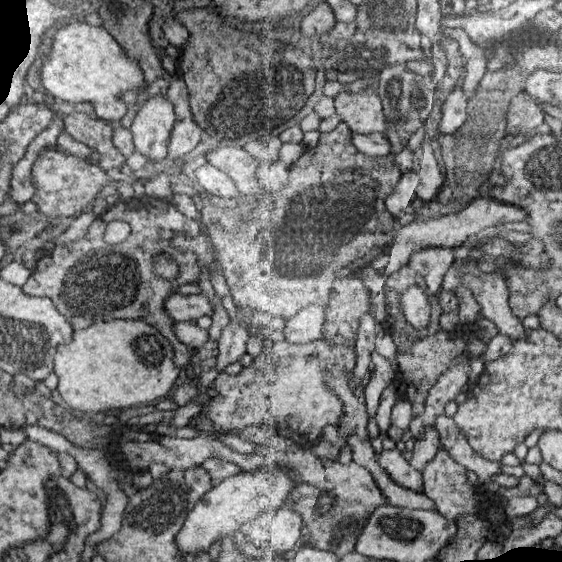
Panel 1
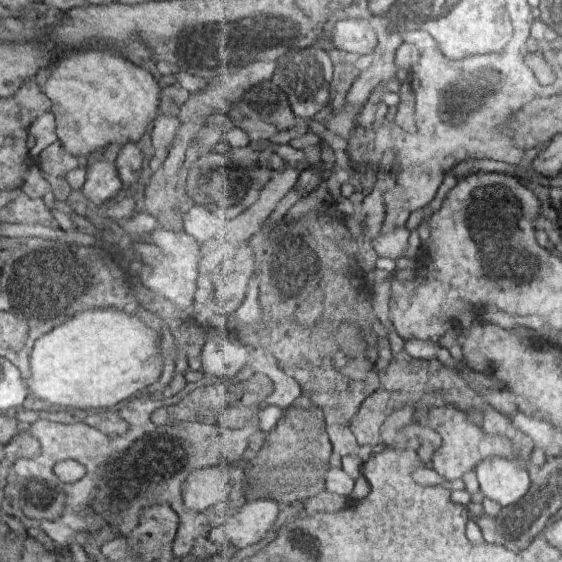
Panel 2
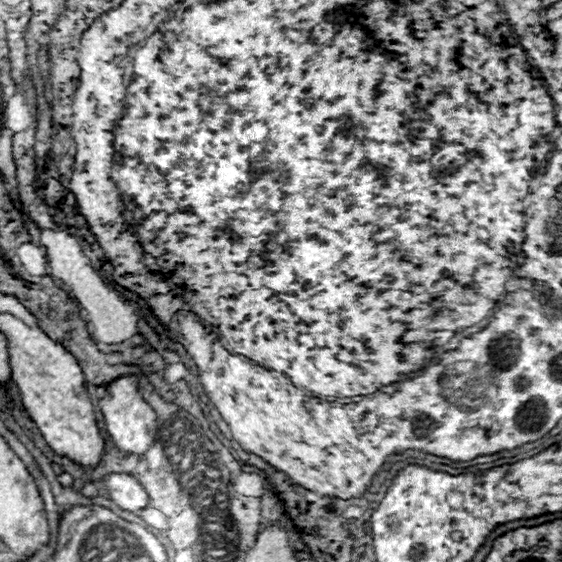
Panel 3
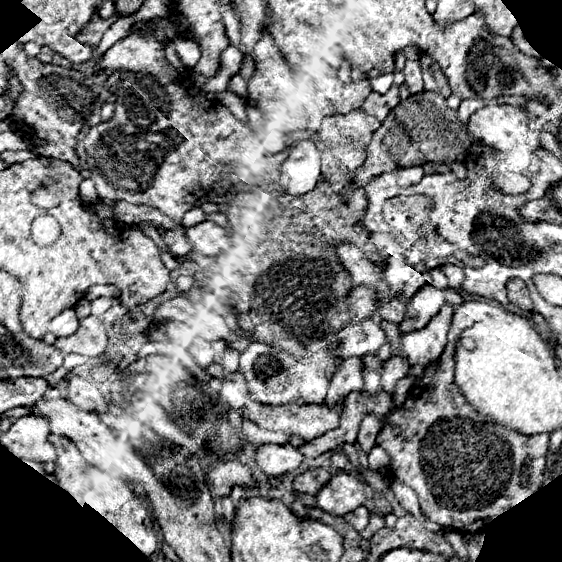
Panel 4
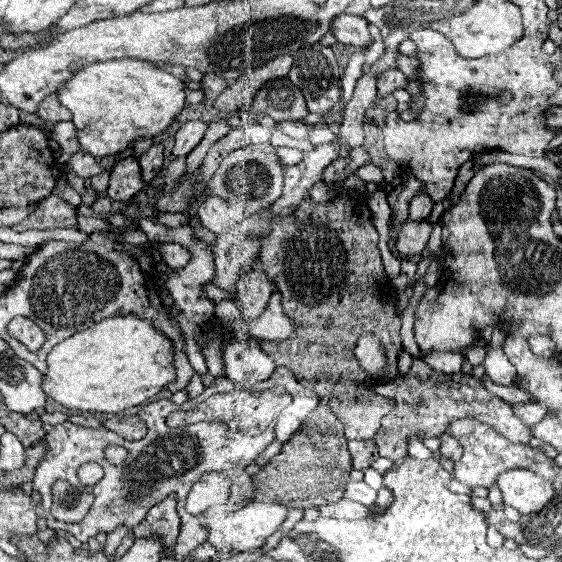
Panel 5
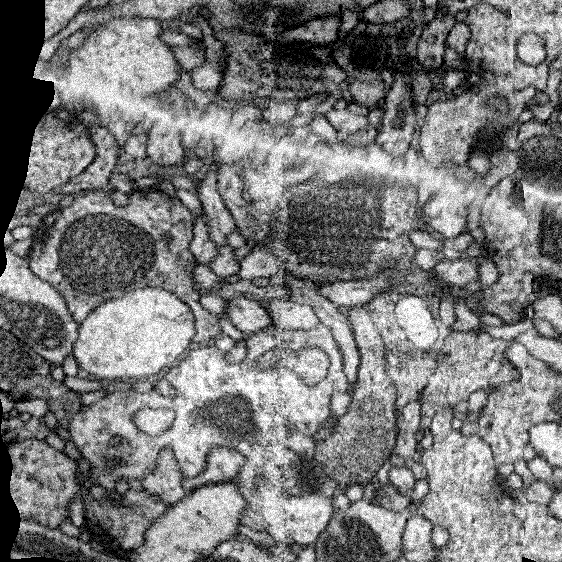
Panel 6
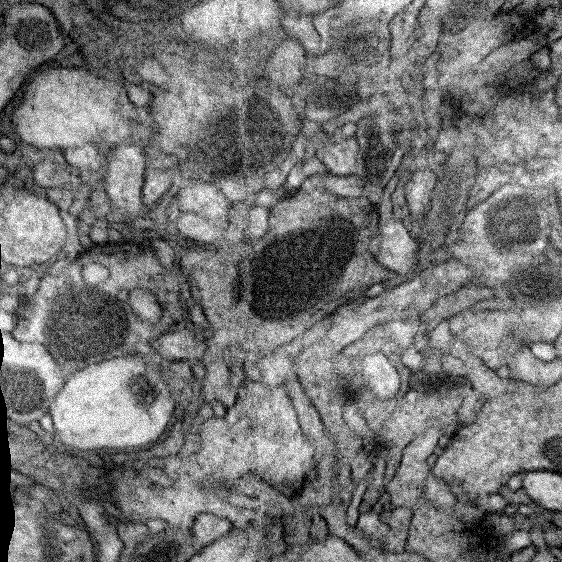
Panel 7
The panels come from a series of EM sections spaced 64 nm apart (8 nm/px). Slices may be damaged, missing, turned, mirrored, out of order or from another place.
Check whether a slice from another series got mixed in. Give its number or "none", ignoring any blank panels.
3

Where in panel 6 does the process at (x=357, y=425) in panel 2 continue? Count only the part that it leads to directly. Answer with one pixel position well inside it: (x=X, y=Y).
(x=472, y=361)

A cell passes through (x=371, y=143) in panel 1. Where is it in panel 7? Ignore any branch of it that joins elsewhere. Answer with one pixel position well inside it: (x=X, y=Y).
(x=351, y=188)

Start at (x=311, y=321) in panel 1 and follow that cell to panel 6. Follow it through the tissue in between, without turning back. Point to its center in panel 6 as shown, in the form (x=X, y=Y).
(x=291, y=315)

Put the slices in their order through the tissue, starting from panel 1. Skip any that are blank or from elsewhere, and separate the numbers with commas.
1, 7, 6, 4, 5, 2

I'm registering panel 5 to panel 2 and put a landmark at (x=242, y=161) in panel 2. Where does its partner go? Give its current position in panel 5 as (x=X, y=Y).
(x=263, y=156)

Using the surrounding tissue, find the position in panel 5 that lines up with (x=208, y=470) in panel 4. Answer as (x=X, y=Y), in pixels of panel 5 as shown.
(x=222, y=82)

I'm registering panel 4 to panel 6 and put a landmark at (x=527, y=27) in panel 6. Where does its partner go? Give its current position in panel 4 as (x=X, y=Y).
(x=34, y=248)

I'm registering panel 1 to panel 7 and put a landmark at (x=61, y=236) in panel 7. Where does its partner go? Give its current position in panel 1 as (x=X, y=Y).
(x=88, y=191)

